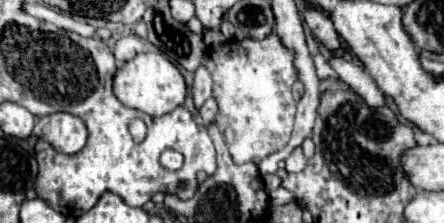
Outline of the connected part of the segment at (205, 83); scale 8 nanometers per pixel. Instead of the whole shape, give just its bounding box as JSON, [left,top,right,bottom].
[192,66,212,108]

